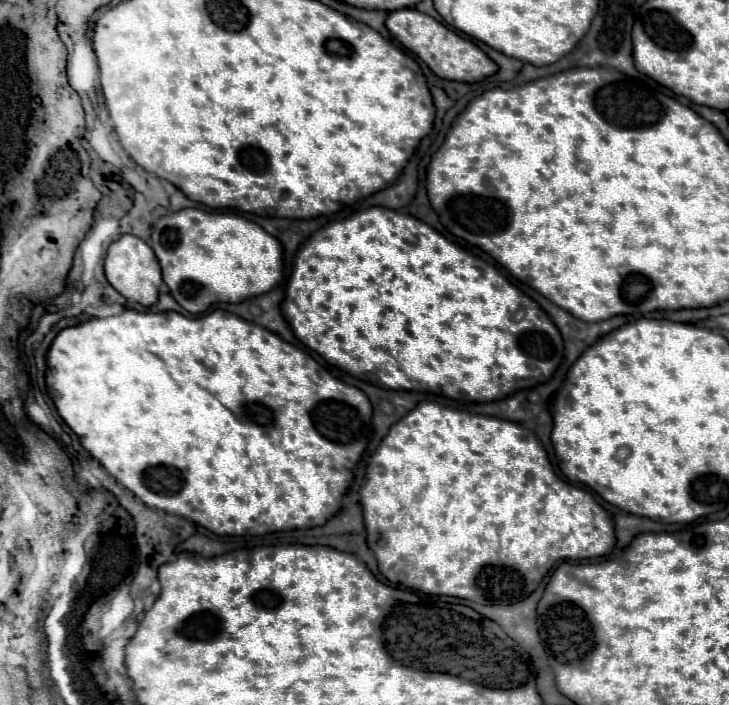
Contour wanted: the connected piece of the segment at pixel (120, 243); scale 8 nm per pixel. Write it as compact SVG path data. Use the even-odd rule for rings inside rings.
M122 235L118 241L114 241L108 247L106 261L104 261L104 273L108 283L122 293L126 299L132 299L144 307L150 307L158 301L158 287L162 283L160 265L150 245L146 245L140 237L134 235Z

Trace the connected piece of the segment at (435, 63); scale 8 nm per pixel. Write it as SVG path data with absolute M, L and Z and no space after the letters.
M416 9L392 11L386 19L386 27L408 51L418 55L430 67L430 71L442 79L474 83L474 81L482 81L498 71L498 65L492 59L488 59L488 55L484 51L480 51L472 41L462 39L456 31L448 29L440 21L432 19L426 13L420 13Z

